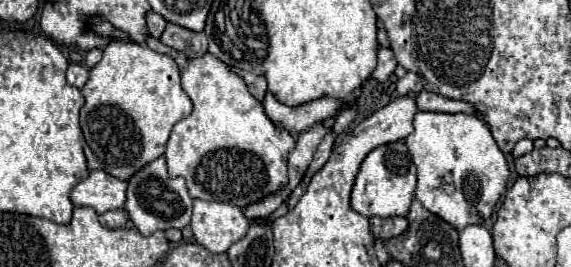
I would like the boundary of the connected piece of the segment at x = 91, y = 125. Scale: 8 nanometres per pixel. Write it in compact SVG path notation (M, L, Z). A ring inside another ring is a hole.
M115 40L103 50L103 58L91 68L89 80L81 88L81 94L85 96L85 104L81 108L81 128L85 142L93 150L87 154L89 170L103 170L119 180L131 178L139 168L163 156L171 128L193 110L191 98L181 88L181 74L175 60L147 48L145 44L123 40Z

